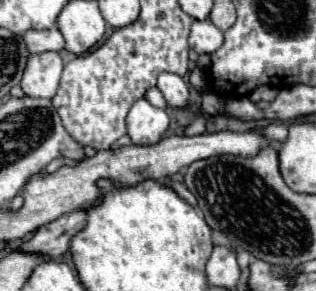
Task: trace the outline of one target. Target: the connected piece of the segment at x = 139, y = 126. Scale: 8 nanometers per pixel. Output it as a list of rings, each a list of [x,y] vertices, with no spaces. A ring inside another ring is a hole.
[[[146,99],[136,101],[126,117],[128,135],[134,145],[154,145],[160,141],[160,137],[164,137],[168,123],[168,113],[150,105]]]

